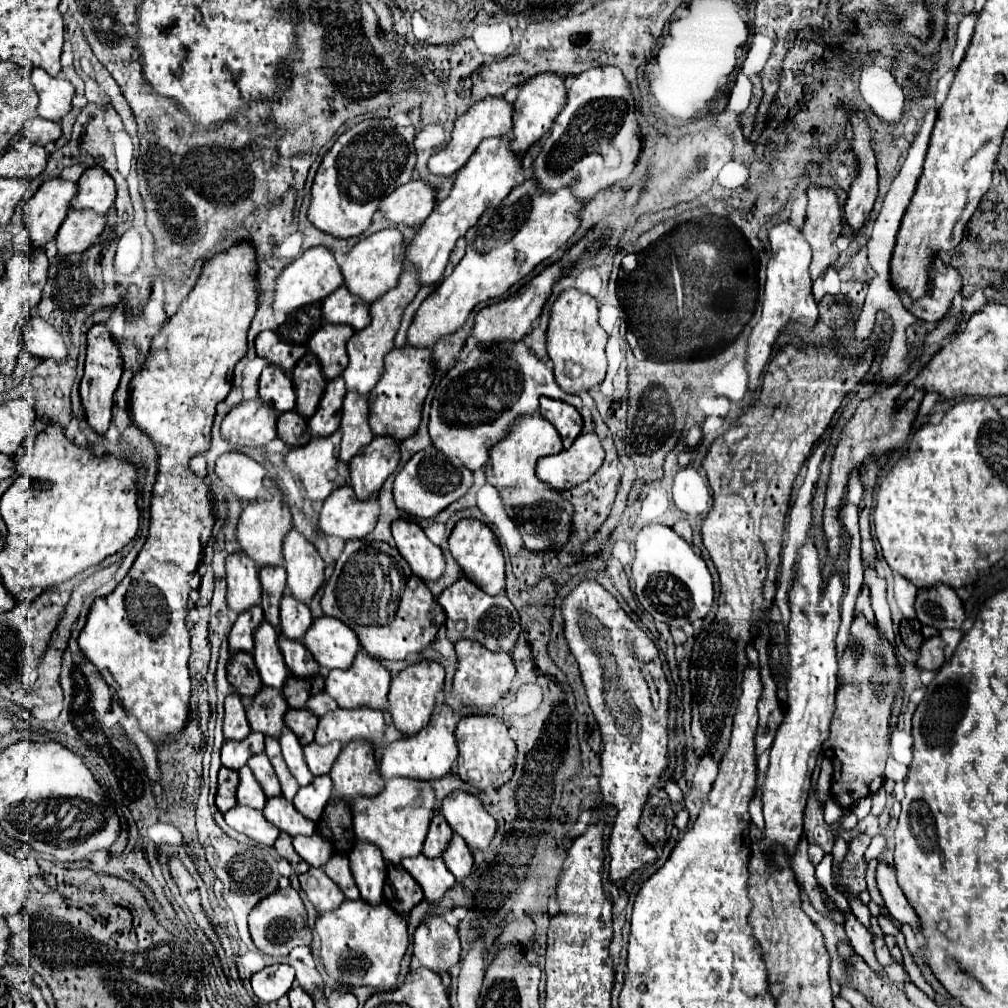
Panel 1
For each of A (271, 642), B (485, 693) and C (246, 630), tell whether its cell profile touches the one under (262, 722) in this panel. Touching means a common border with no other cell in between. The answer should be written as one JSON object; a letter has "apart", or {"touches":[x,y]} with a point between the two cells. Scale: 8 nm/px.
{"A":{"touches":[272,687]},"B":"apart","C":"apart"}

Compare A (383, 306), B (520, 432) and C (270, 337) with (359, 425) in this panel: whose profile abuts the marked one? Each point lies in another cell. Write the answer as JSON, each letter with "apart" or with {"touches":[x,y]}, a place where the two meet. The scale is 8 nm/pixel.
{"A":{"touches":[357,392]},"B":"apart","C":"apart"}

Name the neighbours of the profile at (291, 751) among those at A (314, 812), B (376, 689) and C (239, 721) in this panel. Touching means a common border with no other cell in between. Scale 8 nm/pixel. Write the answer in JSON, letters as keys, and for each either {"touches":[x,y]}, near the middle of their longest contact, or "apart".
{"A":{"touches":[309,783]},"B":"apart","C":"apart"}

